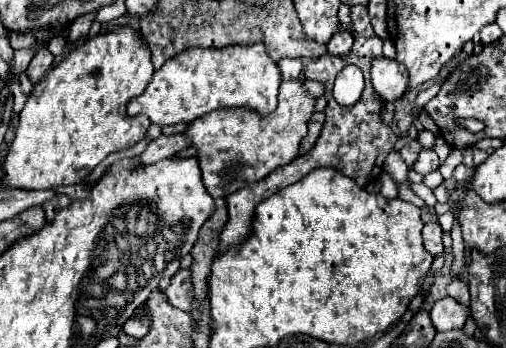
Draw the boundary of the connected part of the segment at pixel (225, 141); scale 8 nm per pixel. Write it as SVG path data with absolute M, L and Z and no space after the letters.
M285 81L281 83L279 89L279 105L267 119L259 119L255 111L211 111L211 115L203 115L203 119L195 119L195 123L187 125L185 135L191 139L193 147L197 149L197 159L207 193L213 199L229 197L237 189L261 181L277 167L287 165L291 159L295 159L299 155L299 143L307 135L307 121L313 115L313 105L315 105L315 97L307 95L301 81Z

